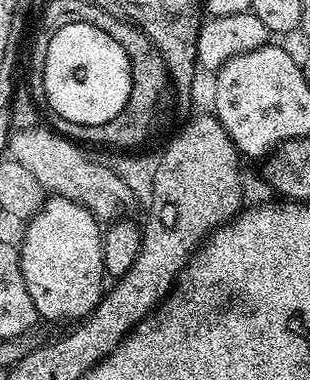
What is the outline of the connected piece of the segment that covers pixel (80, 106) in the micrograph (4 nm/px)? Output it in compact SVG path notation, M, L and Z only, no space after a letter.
M69 24L51 39L45 71L45 102L52 113L81 125L101 125L115 120L128 103L131 68L120 42L91 24Z

